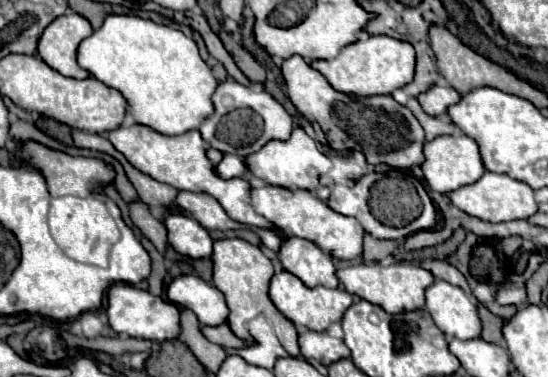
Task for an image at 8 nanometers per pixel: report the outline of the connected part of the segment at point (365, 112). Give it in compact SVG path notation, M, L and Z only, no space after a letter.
M292 56L284 60L282 74L288 86L288 98L296 110L308 120L318 122L326 134L330 148L334 150L356 150L366 156L366 162L386 164L390 168L408 170L412 166L422 166L424 162L424 142L426 132L414 114L398 104L392 96L350 96L334 90L328 80L314 70L302 56Z

